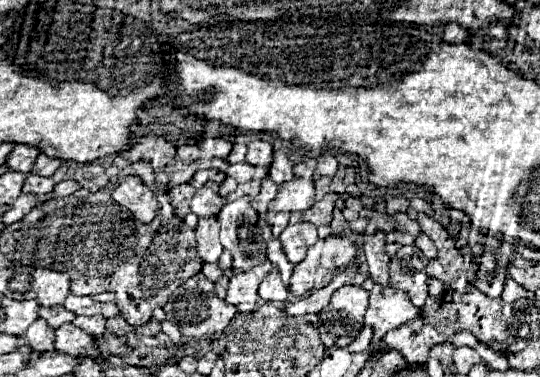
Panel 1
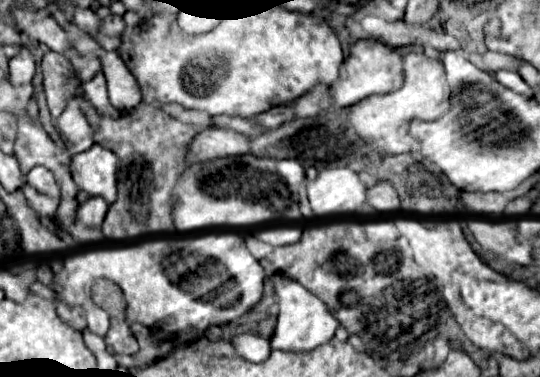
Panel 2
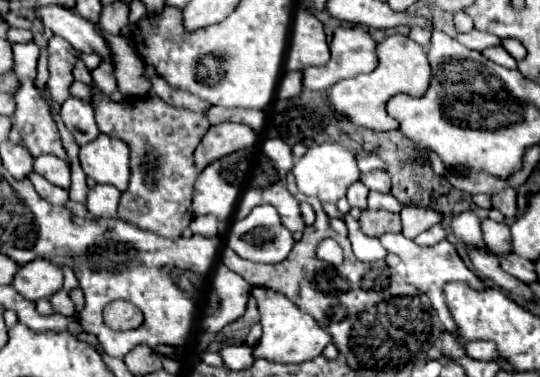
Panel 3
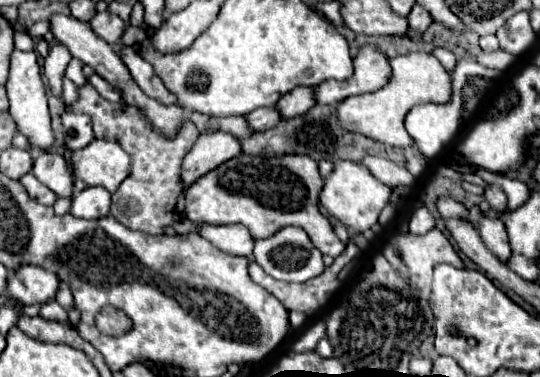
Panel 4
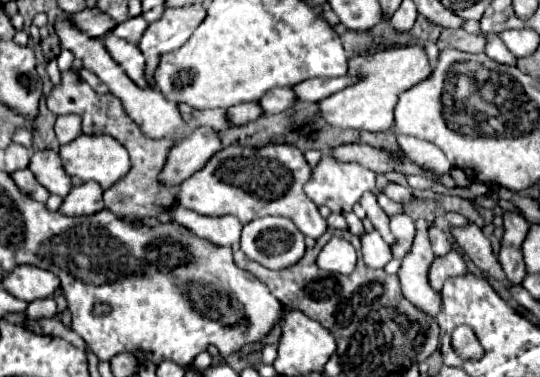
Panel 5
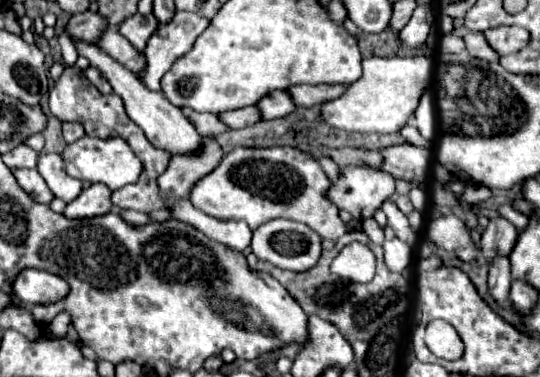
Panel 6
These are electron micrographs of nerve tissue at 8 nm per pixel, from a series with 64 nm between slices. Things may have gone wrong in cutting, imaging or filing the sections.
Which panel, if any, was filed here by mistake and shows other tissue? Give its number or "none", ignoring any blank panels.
1

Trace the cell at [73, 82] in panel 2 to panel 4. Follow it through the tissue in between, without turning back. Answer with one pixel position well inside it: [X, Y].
[54, 68]

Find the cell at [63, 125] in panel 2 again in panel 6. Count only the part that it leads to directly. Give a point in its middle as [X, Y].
[73, 131]

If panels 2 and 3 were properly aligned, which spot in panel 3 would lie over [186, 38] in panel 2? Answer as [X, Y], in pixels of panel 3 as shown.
[198, 25]

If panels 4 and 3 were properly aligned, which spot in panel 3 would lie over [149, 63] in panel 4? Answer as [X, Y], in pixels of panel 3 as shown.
[153, 59]

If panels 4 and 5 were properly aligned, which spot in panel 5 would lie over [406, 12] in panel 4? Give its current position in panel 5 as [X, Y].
[398, 4]

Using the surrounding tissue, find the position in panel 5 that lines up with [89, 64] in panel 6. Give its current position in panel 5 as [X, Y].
[82, 63]

